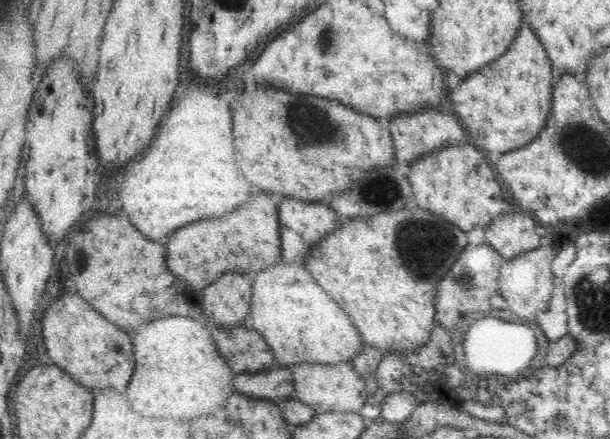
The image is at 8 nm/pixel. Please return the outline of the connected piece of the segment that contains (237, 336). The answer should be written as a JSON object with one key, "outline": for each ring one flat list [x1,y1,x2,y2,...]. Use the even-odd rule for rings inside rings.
{"outline":[[212,324,210,331,215,345,235,374,255,373,276,366,268,343,258,331,250,330,248,324,231,327]]}

